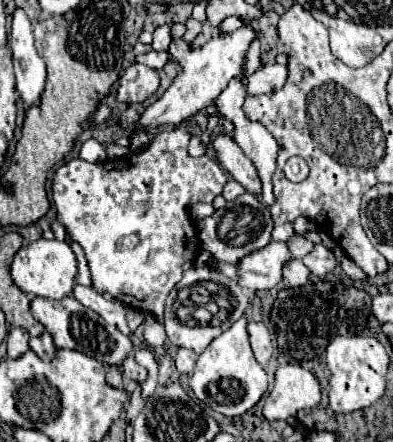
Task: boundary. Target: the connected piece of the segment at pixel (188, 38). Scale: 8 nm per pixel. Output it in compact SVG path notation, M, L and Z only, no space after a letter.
M188 20L186 22L186 34L184 34L184 42L192 42L198 34L200 34L200 30L202 30L202 22L198 22L198 20Z

